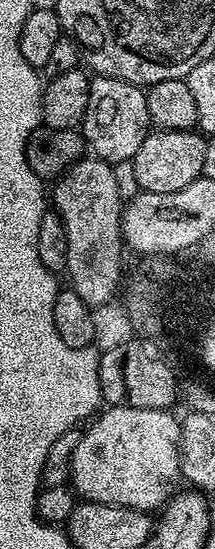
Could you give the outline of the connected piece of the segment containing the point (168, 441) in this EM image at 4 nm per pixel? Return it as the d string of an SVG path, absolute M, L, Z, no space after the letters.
M117 406L99 411L89 421L90 429L82 432L70 459L69 483L75 493L95 504L115 504L148 513L161 509L175 495L182 476L182 431L179 417L172 413Z

